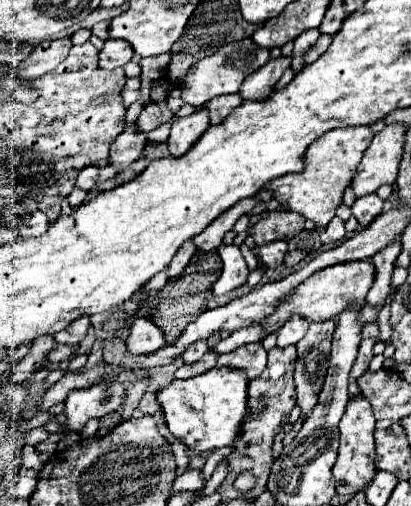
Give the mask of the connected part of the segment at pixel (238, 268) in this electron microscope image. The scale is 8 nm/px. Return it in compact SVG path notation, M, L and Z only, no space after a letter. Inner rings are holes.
M220 244L218 246L218 254L220 254L224 266L222 266L220 278L212 286L214 296L222 296L222 294L242 286L246 282L246 276L250 274L250 270L248 270L248 266L246 266L238 246L234 246L234 244Z

